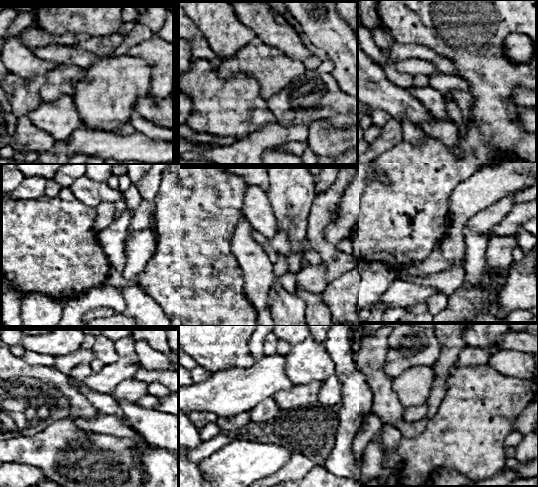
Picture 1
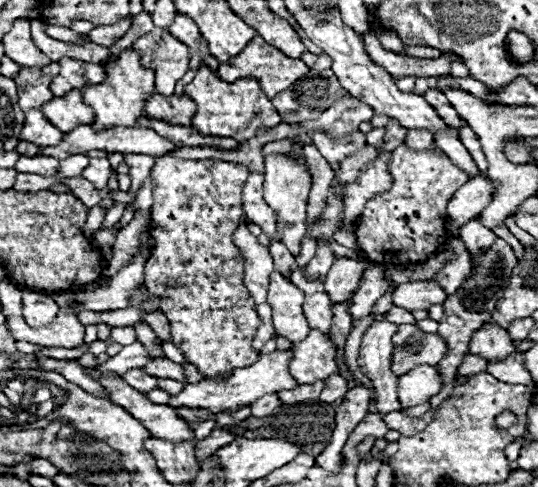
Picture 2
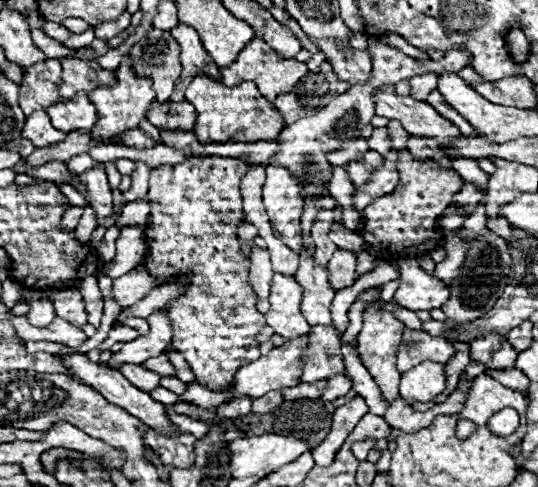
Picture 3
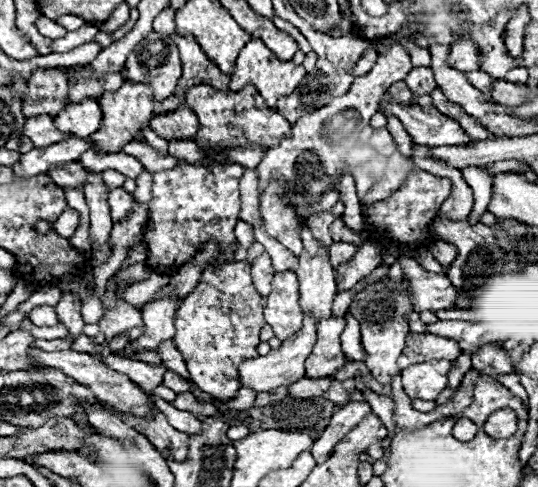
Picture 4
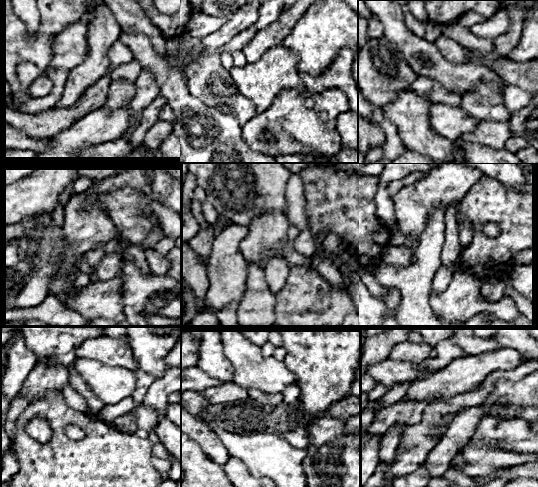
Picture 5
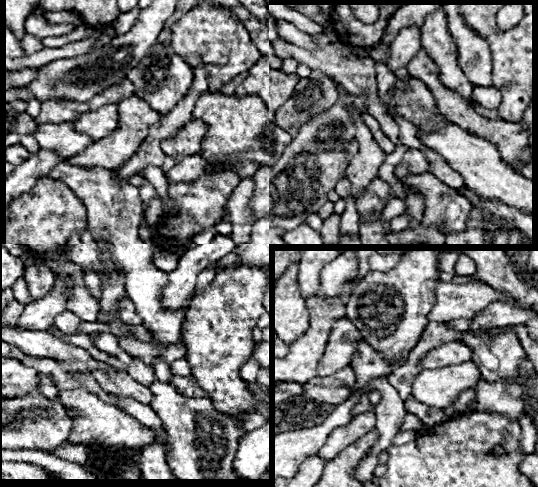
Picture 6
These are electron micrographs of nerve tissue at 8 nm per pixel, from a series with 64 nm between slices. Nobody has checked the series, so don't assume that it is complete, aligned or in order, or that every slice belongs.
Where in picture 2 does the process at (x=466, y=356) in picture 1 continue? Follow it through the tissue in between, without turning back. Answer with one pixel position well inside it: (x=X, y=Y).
(x=469, y=368)

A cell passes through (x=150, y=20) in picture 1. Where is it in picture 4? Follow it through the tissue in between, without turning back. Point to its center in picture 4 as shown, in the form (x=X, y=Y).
(x=165, y=24)

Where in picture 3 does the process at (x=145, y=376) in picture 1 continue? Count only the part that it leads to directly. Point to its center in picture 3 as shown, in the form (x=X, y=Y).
(x=160, y=364)

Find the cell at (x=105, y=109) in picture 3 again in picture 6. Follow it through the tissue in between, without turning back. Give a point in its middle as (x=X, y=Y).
(x=136, y=117)

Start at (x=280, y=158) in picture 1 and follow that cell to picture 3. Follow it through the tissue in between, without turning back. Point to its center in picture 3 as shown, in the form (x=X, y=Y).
(x=283, y=200)

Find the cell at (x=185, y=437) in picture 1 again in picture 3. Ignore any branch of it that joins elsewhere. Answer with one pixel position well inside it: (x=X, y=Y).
(x=116, y=389)

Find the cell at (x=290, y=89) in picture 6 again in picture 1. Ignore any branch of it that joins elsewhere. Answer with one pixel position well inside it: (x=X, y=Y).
(x=269, y=66)

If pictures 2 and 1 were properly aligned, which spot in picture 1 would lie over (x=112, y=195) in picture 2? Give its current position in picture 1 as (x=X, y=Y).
(x=114, y=197)

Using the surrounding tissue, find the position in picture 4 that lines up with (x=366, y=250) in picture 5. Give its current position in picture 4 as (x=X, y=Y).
(x=165, y=249)

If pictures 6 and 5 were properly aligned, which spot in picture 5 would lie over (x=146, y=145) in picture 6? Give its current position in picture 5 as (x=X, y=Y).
(x=397, y=146)

